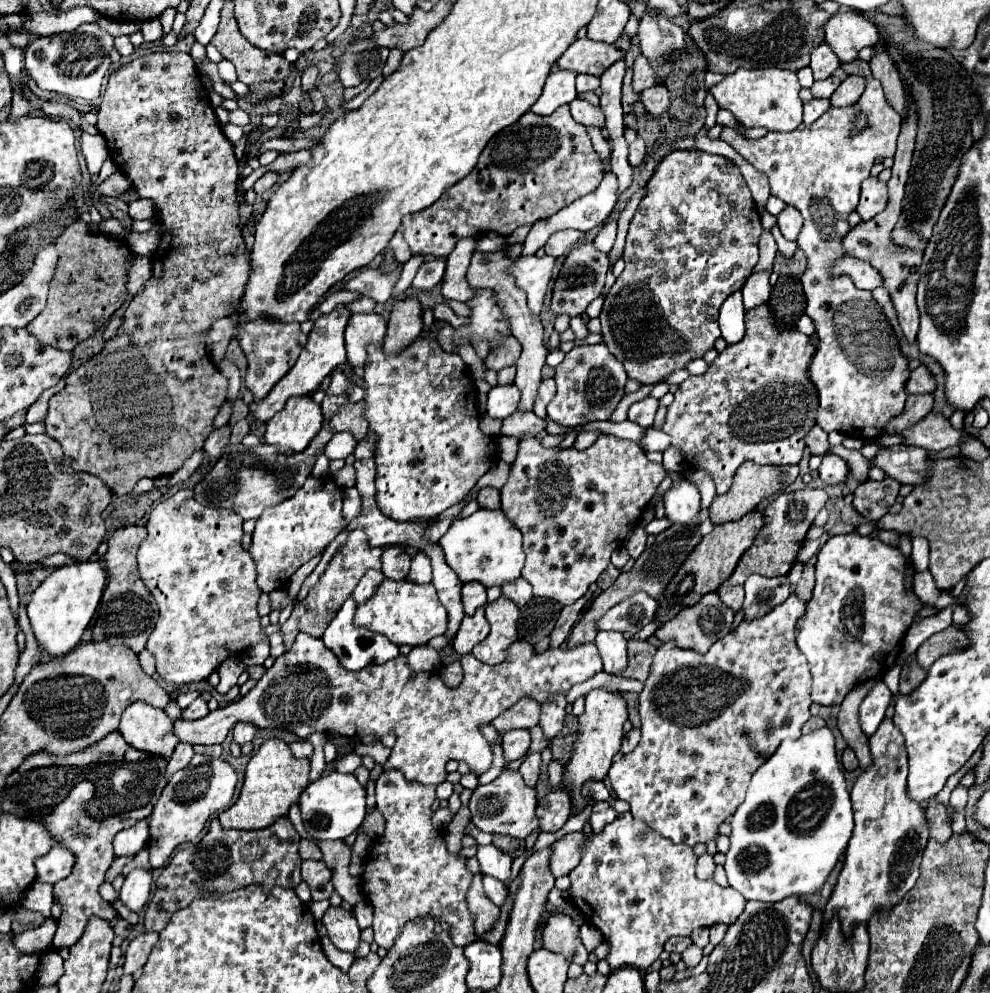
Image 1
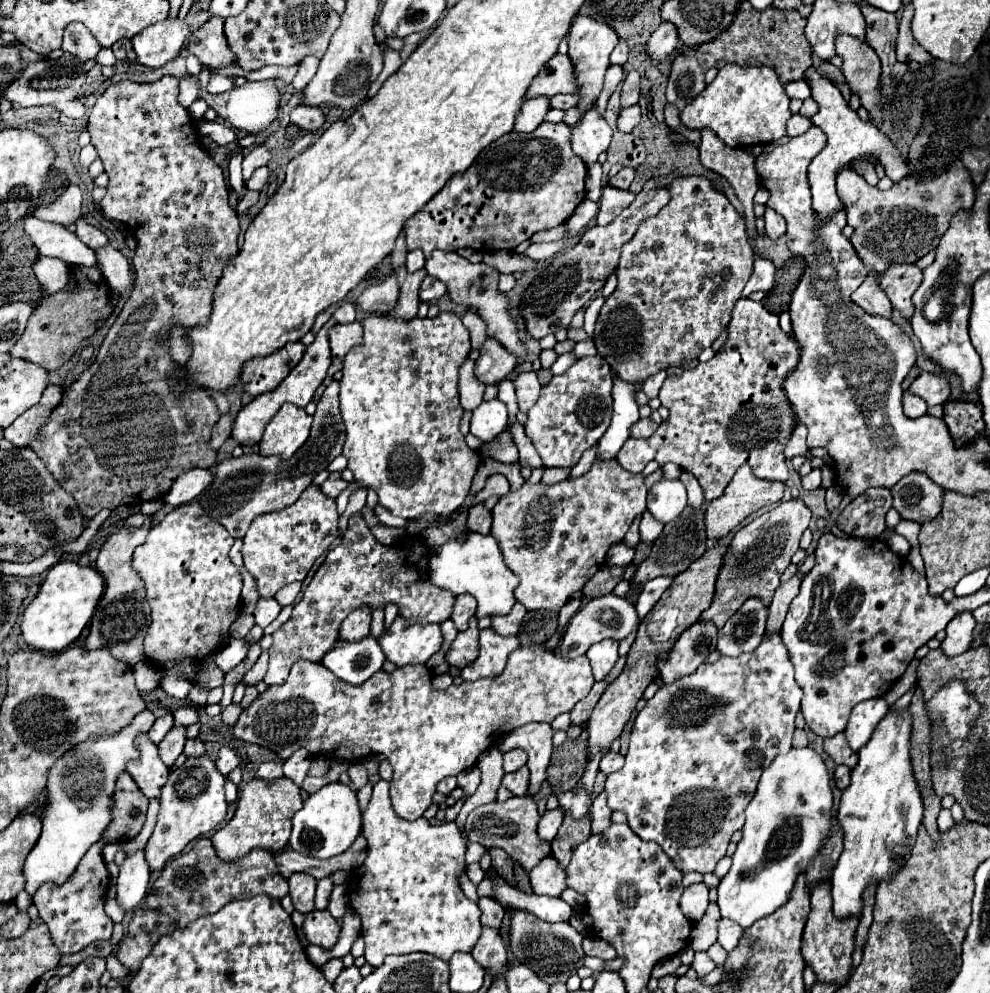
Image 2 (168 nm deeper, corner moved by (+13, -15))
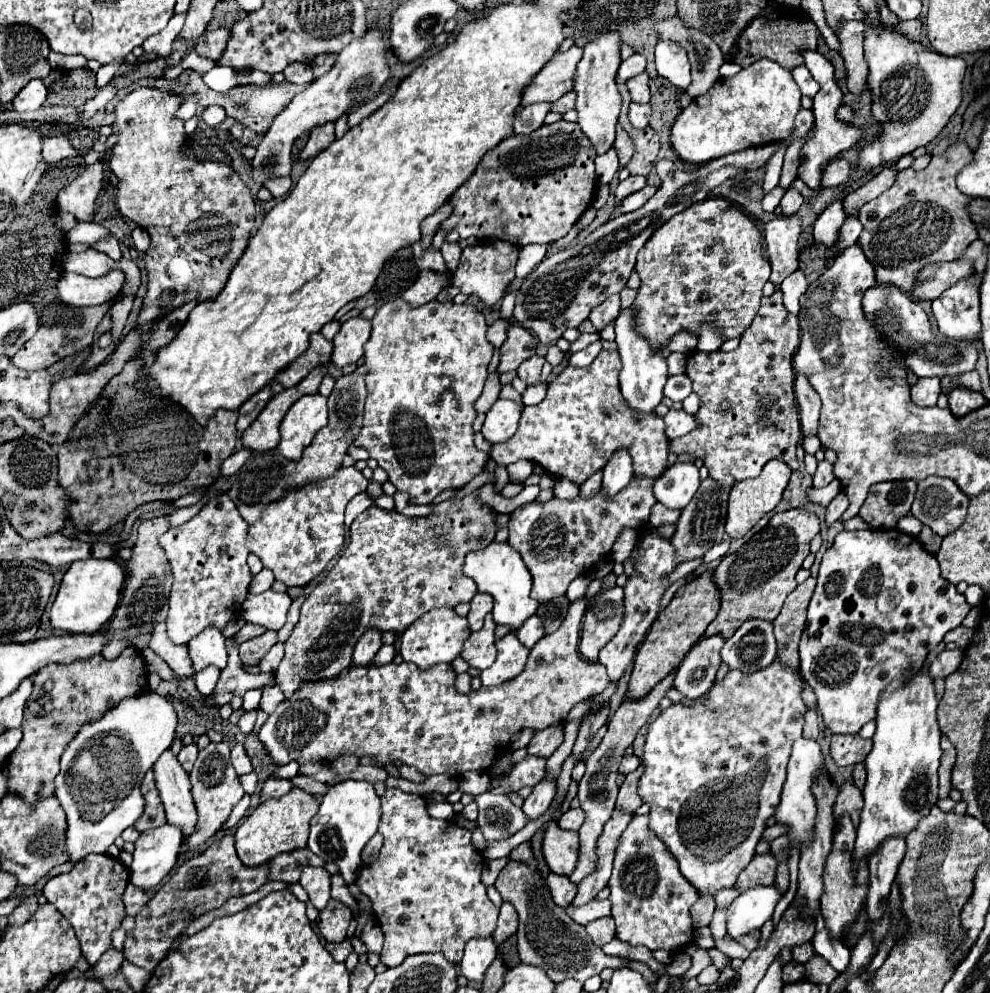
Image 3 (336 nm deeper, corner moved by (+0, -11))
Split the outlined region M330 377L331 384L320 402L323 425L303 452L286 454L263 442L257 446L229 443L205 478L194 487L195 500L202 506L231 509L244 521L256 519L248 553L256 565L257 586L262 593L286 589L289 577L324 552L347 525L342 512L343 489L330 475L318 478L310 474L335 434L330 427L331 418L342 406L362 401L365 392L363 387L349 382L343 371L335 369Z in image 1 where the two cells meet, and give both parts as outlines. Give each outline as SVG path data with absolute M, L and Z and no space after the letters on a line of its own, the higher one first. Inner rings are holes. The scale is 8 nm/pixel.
M333 370L331 384L326 390L324 400L320 402L323 414L323 425L315 438L311 440L303 452L286 454L278 451L276 446L245 446L243 443L225 446L221 457L215 462L208 474L194 487L194 497L202 506L226 508L233 510L241 519L257 519L266 508L281 504L291 498L303 487L309 478L317 458L324 454L324 448L335 434L330 427L331 418L339 413L342 406L362 401L365 397L363 387L348 381L343 371Z
M310 475L304 486L299 488L294 496L284 500L281 504L266 508L261 513L261 516L256 519L248 553L256 565L257 586L262 593L269 594L273 590L286 589L289 577L311 558L324 552L330 542L345 529L347 523L342 512L343 500L343 489L334 482L333 477L326 475L318 478Z

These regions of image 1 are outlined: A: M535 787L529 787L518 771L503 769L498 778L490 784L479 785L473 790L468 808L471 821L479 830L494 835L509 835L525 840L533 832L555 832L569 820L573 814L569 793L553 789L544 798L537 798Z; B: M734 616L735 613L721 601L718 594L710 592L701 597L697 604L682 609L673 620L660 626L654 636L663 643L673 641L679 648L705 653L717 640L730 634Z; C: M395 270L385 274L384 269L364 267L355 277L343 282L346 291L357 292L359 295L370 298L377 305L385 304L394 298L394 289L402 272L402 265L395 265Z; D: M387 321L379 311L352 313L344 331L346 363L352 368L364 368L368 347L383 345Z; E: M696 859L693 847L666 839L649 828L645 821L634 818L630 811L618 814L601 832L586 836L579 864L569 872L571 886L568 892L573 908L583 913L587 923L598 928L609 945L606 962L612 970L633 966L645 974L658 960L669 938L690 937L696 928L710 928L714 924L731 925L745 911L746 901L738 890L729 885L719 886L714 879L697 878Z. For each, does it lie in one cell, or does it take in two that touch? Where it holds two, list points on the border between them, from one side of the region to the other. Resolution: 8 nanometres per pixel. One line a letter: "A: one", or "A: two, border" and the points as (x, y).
A: two, border (538, 800), (535, 814), (541, 831)
B: one
C: one
D: one
E: one

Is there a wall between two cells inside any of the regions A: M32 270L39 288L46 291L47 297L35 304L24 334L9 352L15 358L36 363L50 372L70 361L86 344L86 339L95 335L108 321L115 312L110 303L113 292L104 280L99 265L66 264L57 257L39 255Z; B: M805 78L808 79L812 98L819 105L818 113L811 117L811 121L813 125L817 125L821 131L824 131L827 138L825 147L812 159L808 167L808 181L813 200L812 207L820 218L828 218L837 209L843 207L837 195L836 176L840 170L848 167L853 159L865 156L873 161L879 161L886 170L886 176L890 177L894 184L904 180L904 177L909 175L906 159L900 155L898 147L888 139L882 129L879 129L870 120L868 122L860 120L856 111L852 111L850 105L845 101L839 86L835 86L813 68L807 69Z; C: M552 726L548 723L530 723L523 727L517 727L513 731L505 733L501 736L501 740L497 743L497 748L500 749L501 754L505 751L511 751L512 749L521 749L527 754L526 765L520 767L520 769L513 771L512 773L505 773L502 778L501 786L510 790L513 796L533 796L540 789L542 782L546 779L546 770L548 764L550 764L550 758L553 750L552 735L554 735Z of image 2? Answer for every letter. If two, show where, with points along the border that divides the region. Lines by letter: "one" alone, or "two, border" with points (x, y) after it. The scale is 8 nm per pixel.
A: two, border (69, 264), (68, 278), (64, 286), (47, 294)
B: one
C: two, border (526, 764), (528, 769), (529, 795)

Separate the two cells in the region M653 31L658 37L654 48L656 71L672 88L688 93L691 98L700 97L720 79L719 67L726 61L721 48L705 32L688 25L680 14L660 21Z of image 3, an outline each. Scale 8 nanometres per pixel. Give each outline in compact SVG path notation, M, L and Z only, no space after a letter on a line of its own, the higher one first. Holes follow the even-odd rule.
M680 14L660 21L653 31L658 40L679 43L687 51L692 83L686 93L691 98L704 95L720 79L719 67L726 61L721 48L705 32L688 25Z
M658 40L654 48L654 60L657 73L668 83L682 92L686 92L692 83L690 59L687 51L676 42Z

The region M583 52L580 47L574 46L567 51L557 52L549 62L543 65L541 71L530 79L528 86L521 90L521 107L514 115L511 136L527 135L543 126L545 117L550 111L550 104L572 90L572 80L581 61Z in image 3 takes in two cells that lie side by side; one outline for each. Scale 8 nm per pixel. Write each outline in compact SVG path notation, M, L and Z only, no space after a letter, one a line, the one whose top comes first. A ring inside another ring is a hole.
M574 46L567 51L557 52L541 71L530 79L528 86L521 90L522 107L535 103L553 104L572 90L572 80L581 61L583 52Z
M535 103L520 107L514 115L511 136L527 135L543 126L550 111L550 103Z

